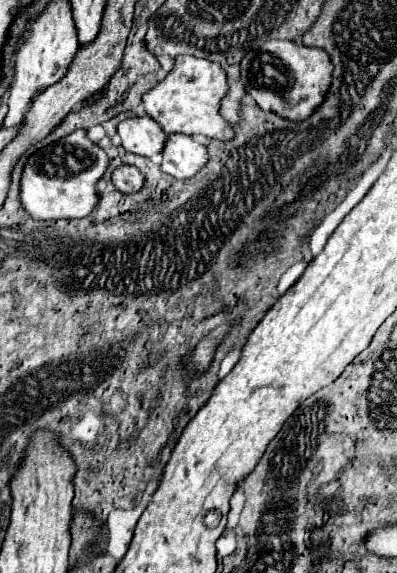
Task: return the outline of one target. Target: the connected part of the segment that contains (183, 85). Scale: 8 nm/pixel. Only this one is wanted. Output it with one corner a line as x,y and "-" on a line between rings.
179,55
171,73
159,81
153,89
143,95
145,111
151,119
165,129
167,135
171,133
185,133
185,135
205,135
215,139
231,139
233,129
231,125
219,115
219,101
227,91
225,71
207,59
199,59
193,55

